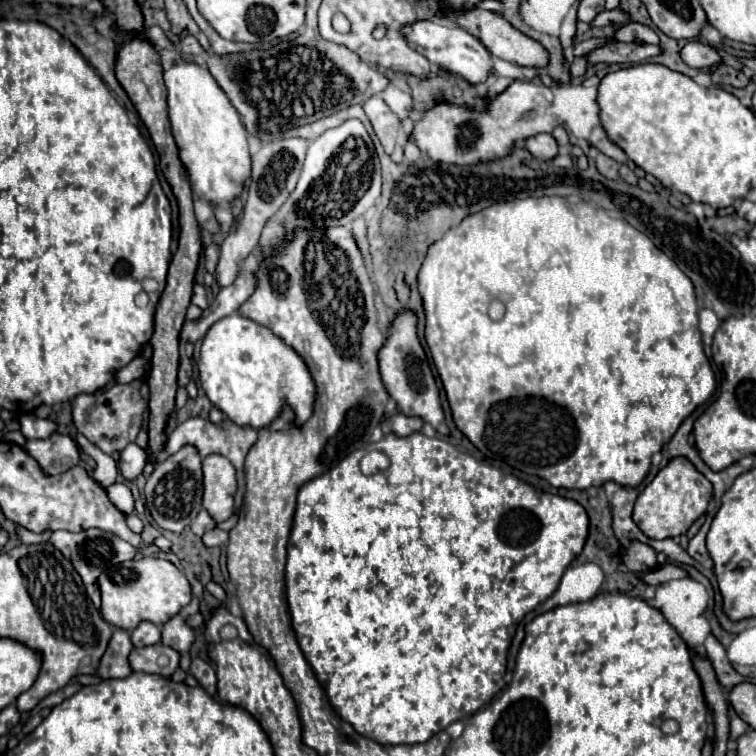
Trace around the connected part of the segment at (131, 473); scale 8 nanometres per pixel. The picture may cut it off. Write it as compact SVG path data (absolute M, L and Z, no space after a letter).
M136 442L128 444L128 448L124 448L124 452L120 454L120 462L118 462L122 476L126 480L134 480L136 476L142 474L144 466L146 466L146 452Z

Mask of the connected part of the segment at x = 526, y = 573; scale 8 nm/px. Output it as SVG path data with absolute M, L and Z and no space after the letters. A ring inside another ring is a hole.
M390 432L382 440L348 454L336 468L308 480L298 492L298 506L286 560L286 596L298 644L314 668L318 682L324 686L330 704L348 724L356 728L356 732L380 744L424 742L436 732L448 728L448 724L480 710L504 688L506 652L516 626L526 612L534 610L552 596L568 564L582 552L586 536L588 514L578 502L536 490L512 474L504 474L490 464L478 462L442 438L428 438L422 432L412 432L410 436L396 436ZM370 450L384 452L390 458L390 468L364 476L360 472L360 458Z

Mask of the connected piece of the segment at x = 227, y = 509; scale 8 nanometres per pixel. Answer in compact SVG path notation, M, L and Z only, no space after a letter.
M212 454L202 460L204 468L204 508L214 522L224 522L232 516L236 494L236 472L230 460Z

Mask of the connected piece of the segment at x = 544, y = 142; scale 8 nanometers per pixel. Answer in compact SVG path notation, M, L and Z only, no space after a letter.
M536 134L536 136L530 136L528 140L524 140L524 146L538 160L550 160L550 158L554 158L558 154L558 144L552 138L552 134Z

